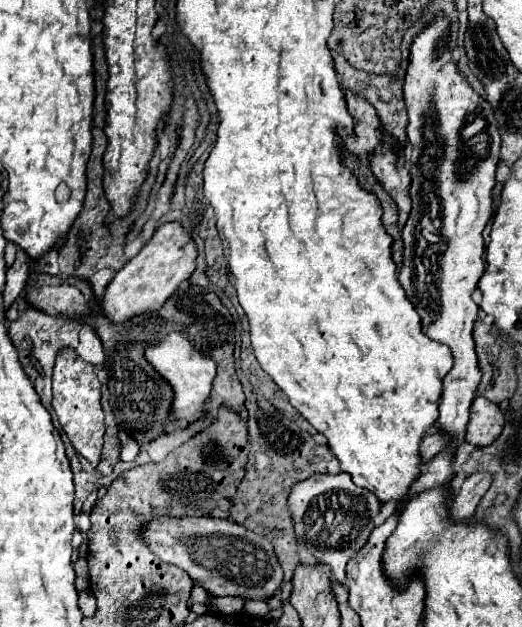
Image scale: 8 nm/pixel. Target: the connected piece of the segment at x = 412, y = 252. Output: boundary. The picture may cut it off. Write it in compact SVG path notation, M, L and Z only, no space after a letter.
M437 16L429 22L415 38L409 48L409 66L405 74L405 104L409 114L407 136L411 144L411 214L403 226L403 268L399 274L399 282L421 316L423 332L437 342L443 342L451 348L455 364L443 382L443 396L439 404L439 426L445 430L453 430L453 442L449 442L449 450L437 454L425 472L415 480L411 492L417 494L427 488L449 486L453 480L451 470L451 454L463 442L465 428L469 422L469 408L475 400L475 390L481 380L481 370L475 352L473 340L473 324L477 320L479 306L473 302L471 294L477 288L477 282L485 270L483 266L483 230L491 220L493 210L493 188L495 188L495 170L499 164L501 136L497 130L497 120L493 116L493 108L489 102L479 96L465 76L457 68L457 60L453 60L453 50L449 46L449 30L451 20L447 16Z

